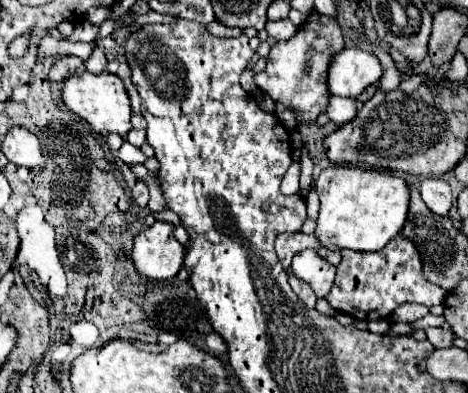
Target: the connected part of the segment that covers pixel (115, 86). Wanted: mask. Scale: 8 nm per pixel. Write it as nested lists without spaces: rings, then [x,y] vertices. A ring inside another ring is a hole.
[[[84,71],[80,75],[72,75],[70,79],[64,81],[62,103],[66,105],[66,109],[70,109],[78,117],[82,117],[100,135],[118,133],[120,137],[126,137],[126,133],[132,129],[130,99],[126,95],[126,89],[124,89],[122,81],[112,73],[104,71],[100,75],[94,75],[94,73]]]

